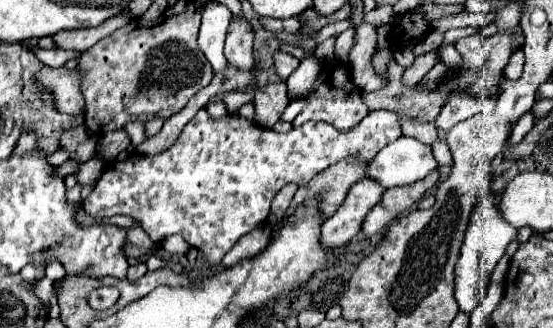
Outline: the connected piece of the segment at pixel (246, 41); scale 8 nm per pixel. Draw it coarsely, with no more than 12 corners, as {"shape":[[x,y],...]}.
{"shape":[[232,17],[224,55],[238,71],[254,67],[254,33],[242,17]]}

